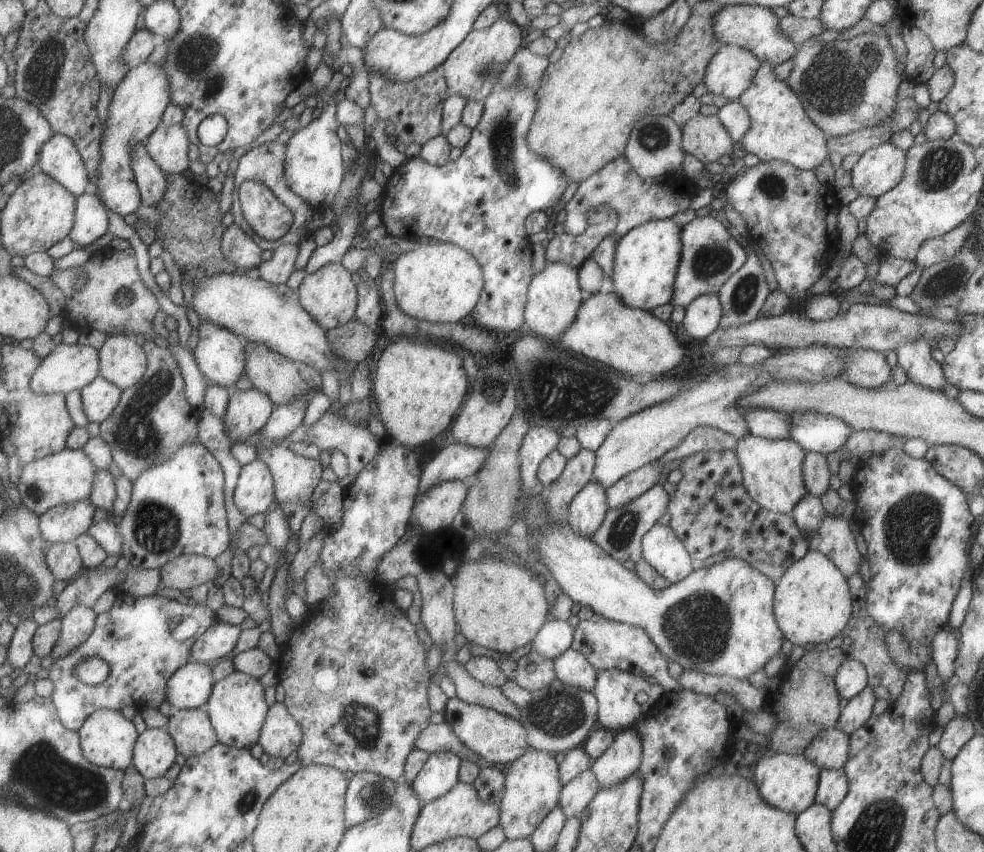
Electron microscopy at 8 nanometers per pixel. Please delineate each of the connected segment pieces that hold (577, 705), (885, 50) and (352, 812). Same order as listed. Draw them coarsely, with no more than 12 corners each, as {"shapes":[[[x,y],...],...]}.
{"shapes":[[[555,678],[519,710],[530,748],[564,754],[598,726],[589,690]],[[885,34],[806,39],[785,80],[826,137],[887,122]],[[357,772],[347,782],[344,826],[389,805],[393,781]]]}

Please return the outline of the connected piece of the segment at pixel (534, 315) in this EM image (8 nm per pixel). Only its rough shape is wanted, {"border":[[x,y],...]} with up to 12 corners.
{"border":[[546,262],[527,286],[524,323],[555,340],[588,295],[578,269]]}

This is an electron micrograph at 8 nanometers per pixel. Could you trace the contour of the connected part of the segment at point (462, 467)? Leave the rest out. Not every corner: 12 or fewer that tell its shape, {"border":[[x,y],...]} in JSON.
{"border":[[461,442],[441,448],[423,468],[416,496],[439,482],[476,474],[488,449]]}

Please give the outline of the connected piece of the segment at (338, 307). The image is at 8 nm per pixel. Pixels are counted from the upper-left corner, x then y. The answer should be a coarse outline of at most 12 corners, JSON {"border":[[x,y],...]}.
{"border":[[329,262],[299,284],[301,307],[324,330],[354,319],[350,273]]}

